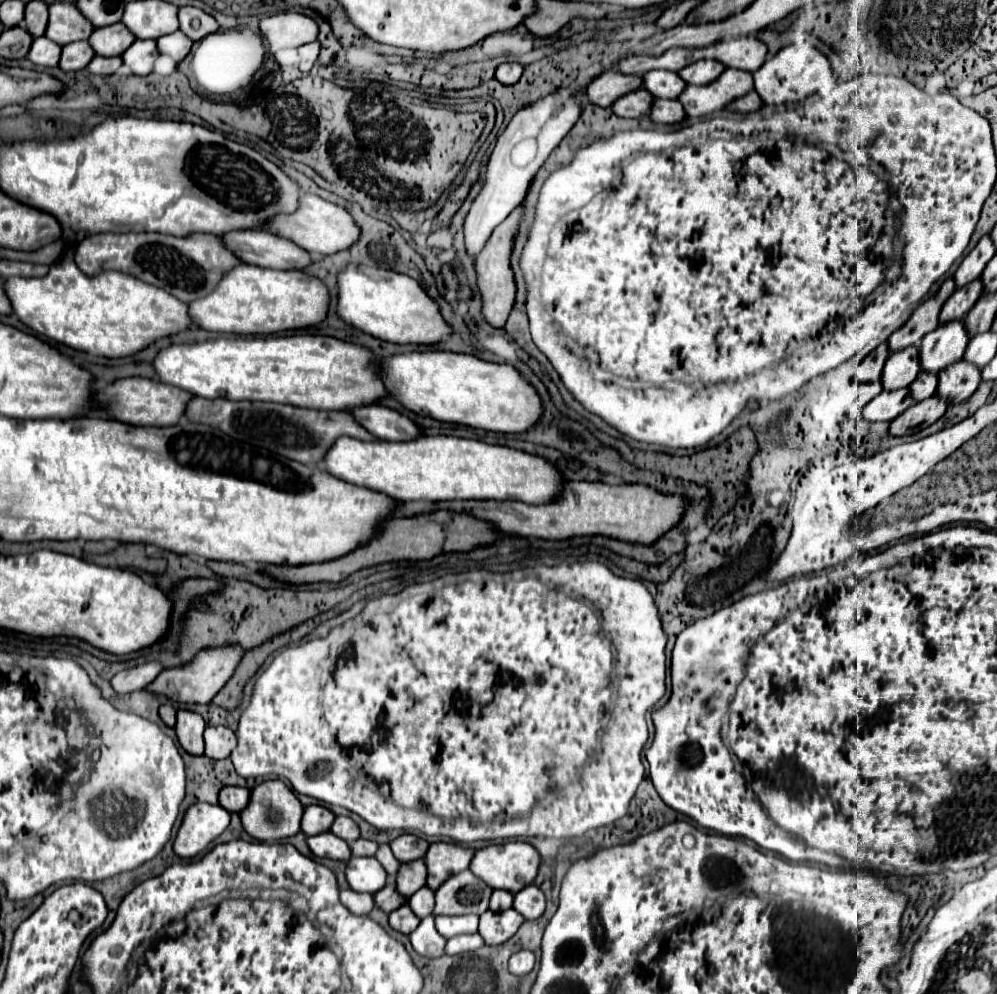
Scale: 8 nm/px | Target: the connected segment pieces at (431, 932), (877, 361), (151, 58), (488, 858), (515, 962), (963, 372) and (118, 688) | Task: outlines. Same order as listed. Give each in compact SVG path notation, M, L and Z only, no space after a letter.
M427 916L421 920L417 930L409 936L411 944L417 954L427 956L427 958L439 958L445 954L445 938L437 932L433 916Z
M885 342L885 344L877 346L877 348L859 364L859 368L857 368L857 380L861 380L861 382L879 380L887 356L889 356L889 346L887 346L887 342Z
M135 40L129 46L129 50L123 54L123 62L125 66L131 68L133 74L145 76L145 74L151 74L157 56L159 56L159 50L155 40Z
M505 842L505 844L493 844L493 846L477 850L469 868L475 876L479 876L489 886L503 888L503 890L509 890L511 894L517 894L527 884L533 884L537 870L539 870L539 864L541 864L541 856L531 844L527 844L527 842Z
M521 950L521 952L513 954L509 960L509 972L515 976L529 974L533 970L533 966L535 966L535 956L529 950Z
M957 362L939 374L937 394L947 398L951 404L959 404L967 400L981 382L981 370L971 366L971 362Z
M147 662L147 664L141 664L141 666L133 666L133 668L127 668L119 674L115 674L111 678L111 686L117 694L129 694L129 692L145 688L149 682L155 680L155 676L161 670L163 668L157 662Z

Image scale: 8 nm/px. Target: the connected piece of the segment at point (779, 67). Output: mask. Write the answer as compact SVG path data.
M795 44L779 50L757 72L753 72L757 94L765 104L775 104L775 106L805 100L807 96L815 94L829 76L831 76L831 64L819 50L815 50L813 46L795 46Z

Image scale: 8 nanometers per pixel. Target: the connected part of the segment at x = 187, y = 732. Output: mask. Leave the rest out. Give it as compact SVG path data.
M179 710L177 712L177 740L185 752L191 756L201 756L203 754L203 730L205 730L205 720L189 710Z

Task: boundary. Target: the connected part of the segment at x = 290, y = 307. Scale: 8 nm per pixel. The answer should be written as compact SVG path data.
M241 264L233 268L223 276L217 290L189 304L189 314L199 328L209 332L225 332L225 334L241 334L241 336L275 334L275 332L315 326L325 320L327 310L329 310L329 290L325 282L319 282L319 278L311 278L301 270L271 270L271 268L251 266L251 264Z

